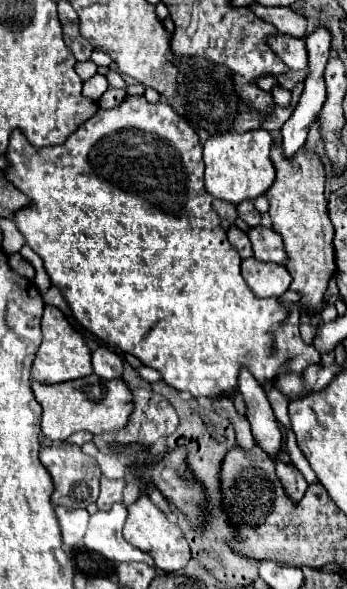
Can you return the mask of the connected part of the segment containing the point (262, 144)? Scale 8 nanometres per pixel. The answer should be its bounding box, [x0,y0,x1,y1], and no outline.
[204,129,276,205]

